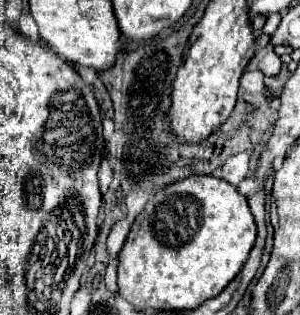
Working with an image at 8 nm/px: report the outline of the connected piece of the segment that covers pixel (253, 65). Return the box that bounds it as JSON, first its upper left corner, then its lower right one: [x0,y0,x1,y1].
[247,45,281,75]

